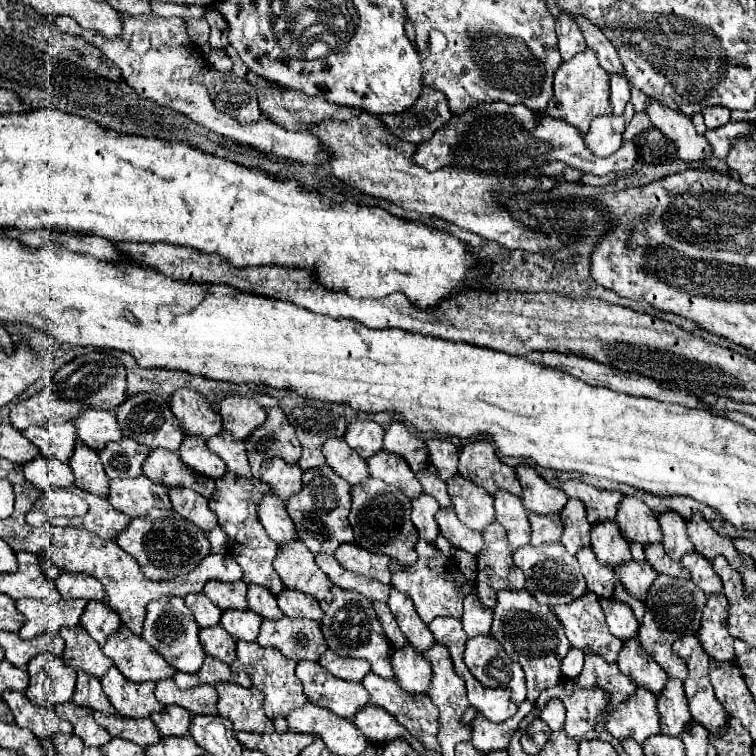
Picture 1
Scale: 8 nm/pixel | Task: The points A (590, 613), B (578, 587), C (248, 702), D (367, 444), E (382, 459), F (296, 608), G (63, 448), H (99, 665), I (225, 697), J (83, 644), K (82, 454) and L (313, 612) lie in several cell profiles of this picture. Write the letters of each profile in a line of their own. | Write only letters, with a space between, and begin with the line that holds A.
A
B
C I
D
E
F L
G
H J
K

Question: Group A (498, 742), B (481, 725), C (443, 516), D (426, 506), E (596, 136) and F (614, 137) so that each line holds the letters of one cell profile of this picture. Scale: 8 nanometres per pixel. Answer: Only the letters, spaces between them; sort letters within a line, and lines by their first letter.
A B
C
D
E F

